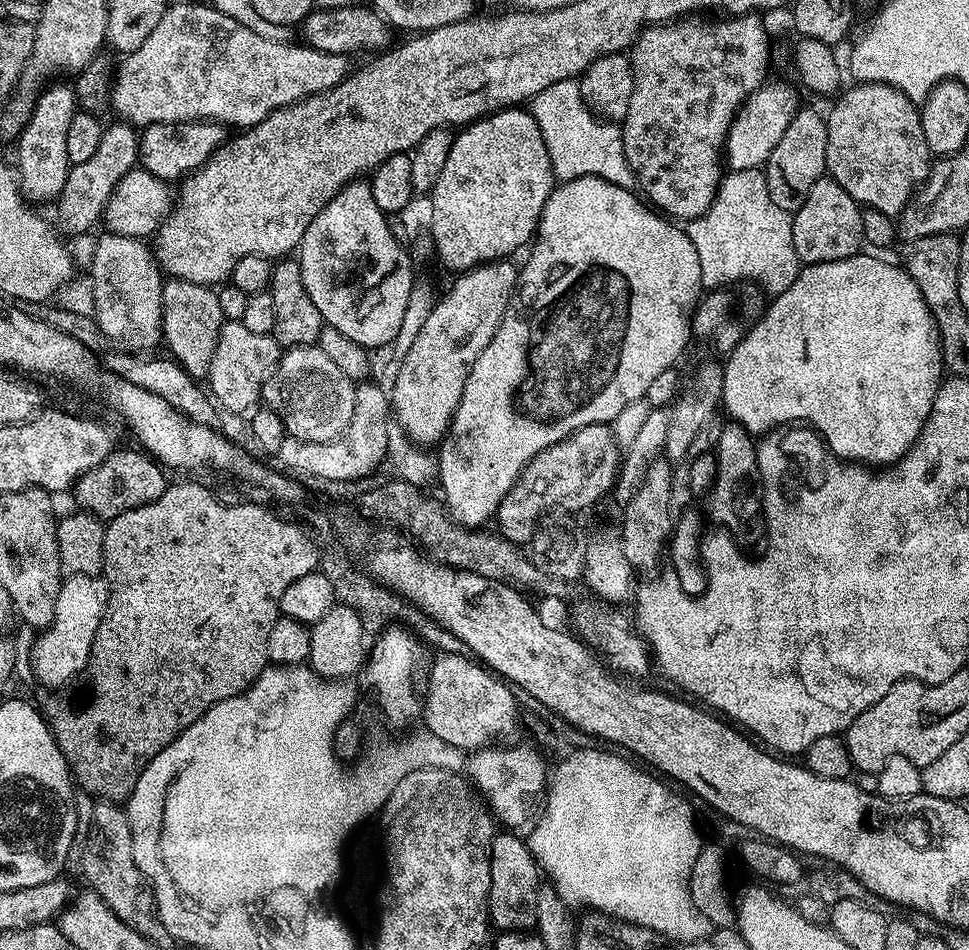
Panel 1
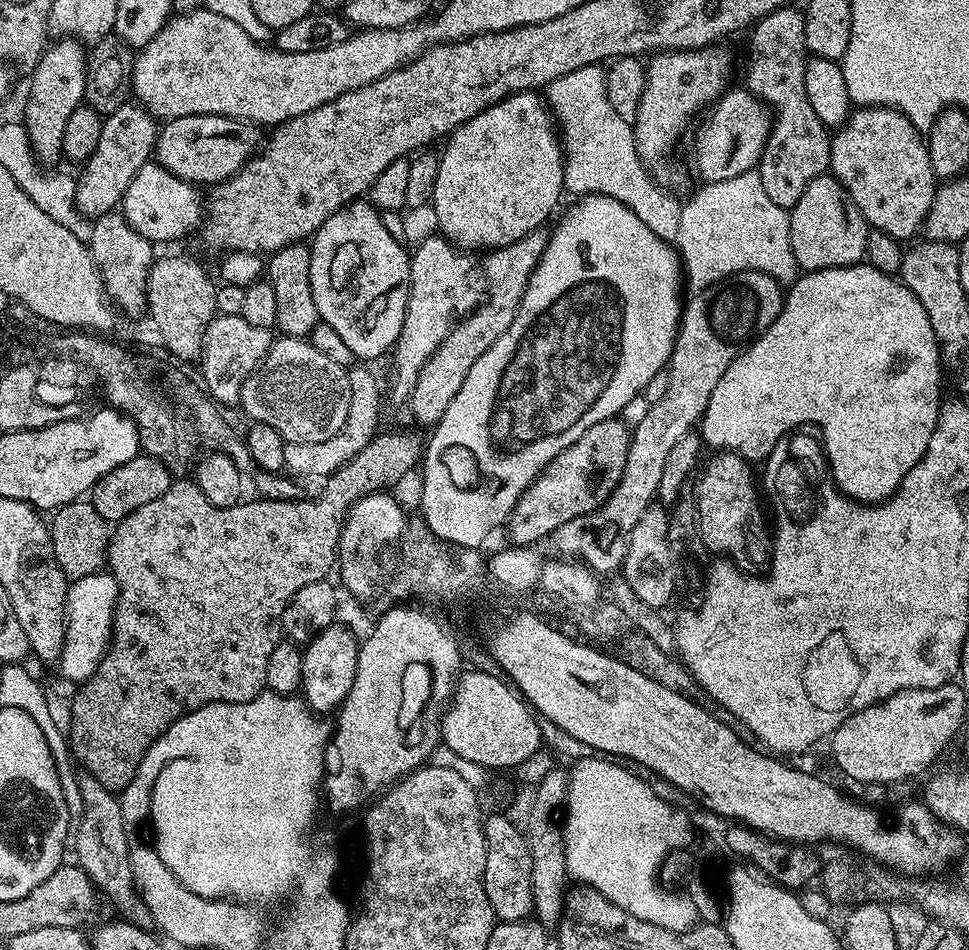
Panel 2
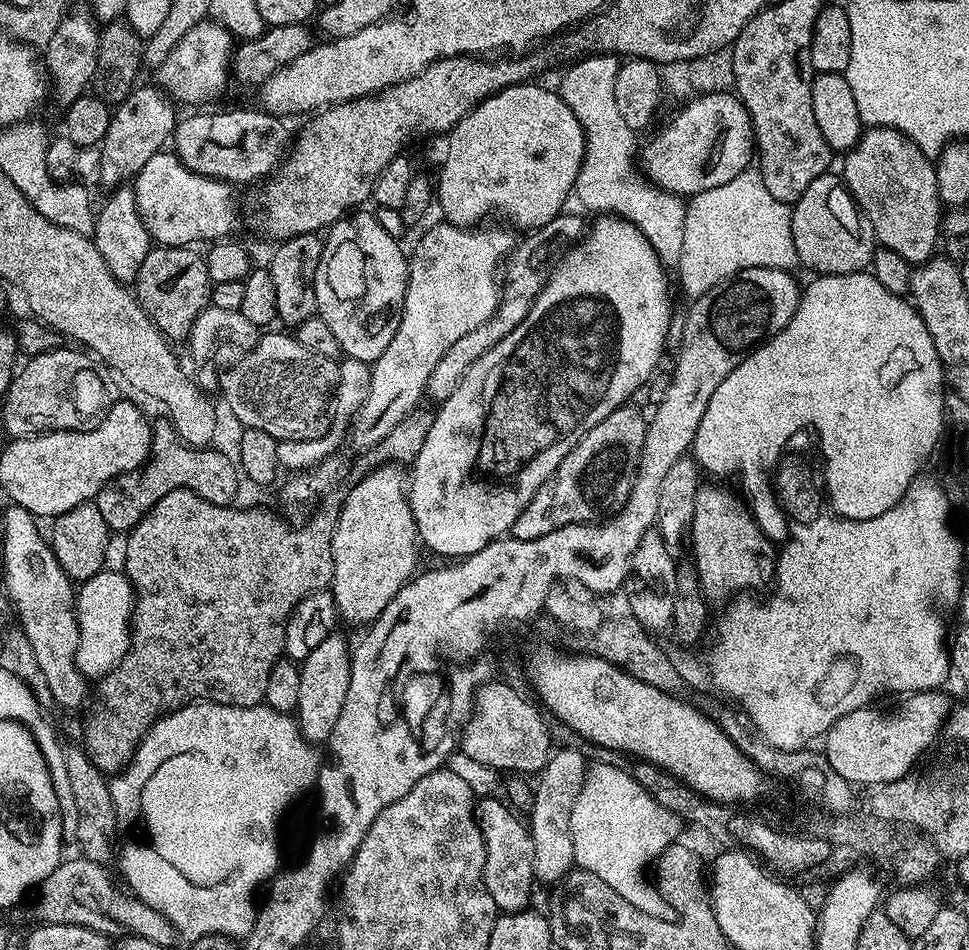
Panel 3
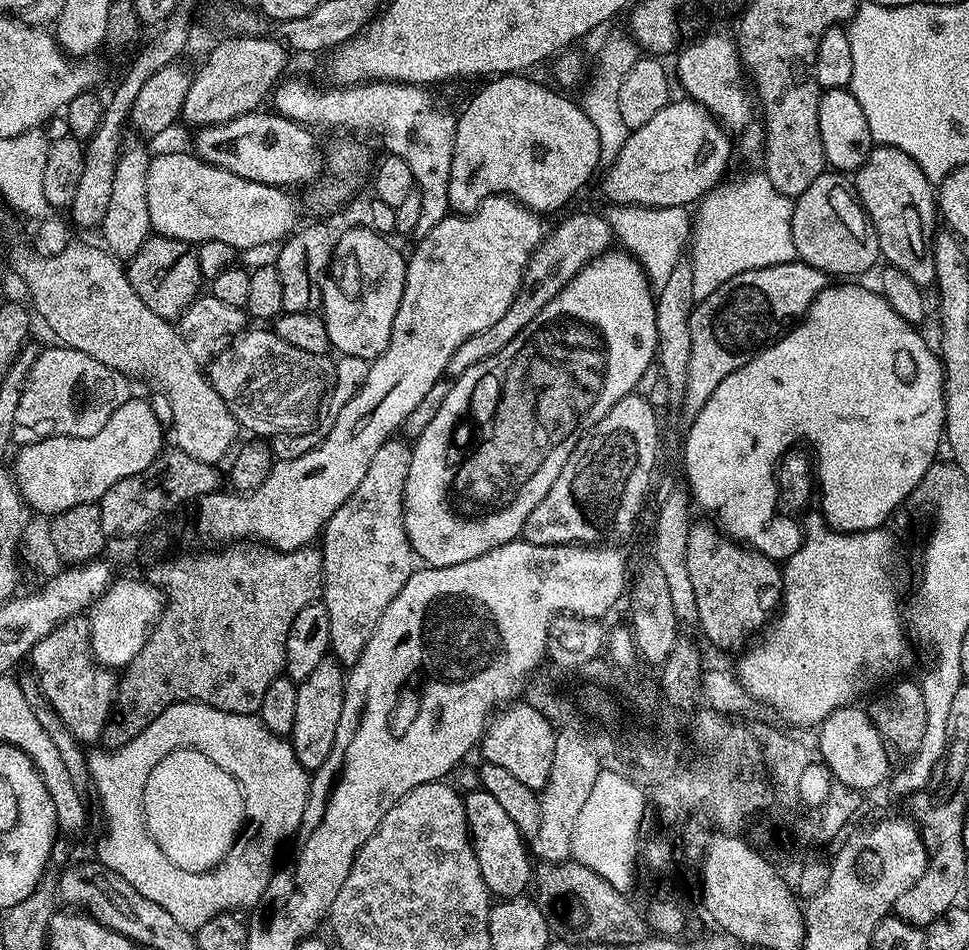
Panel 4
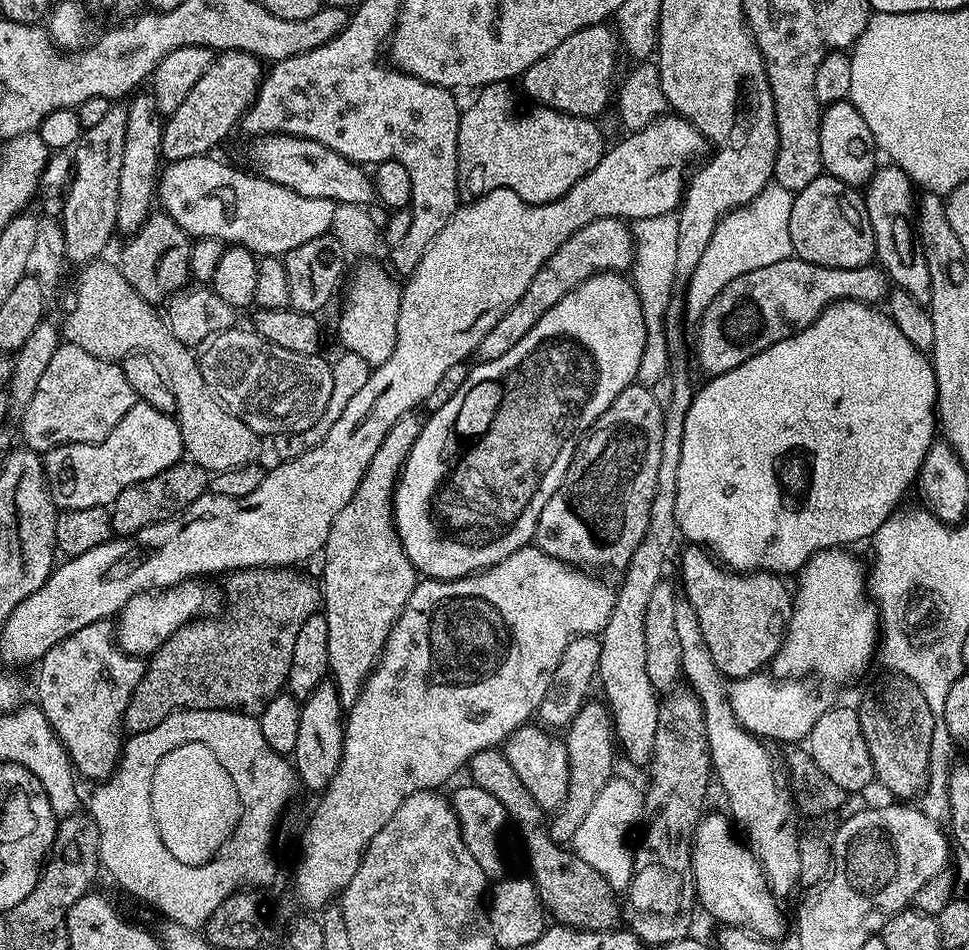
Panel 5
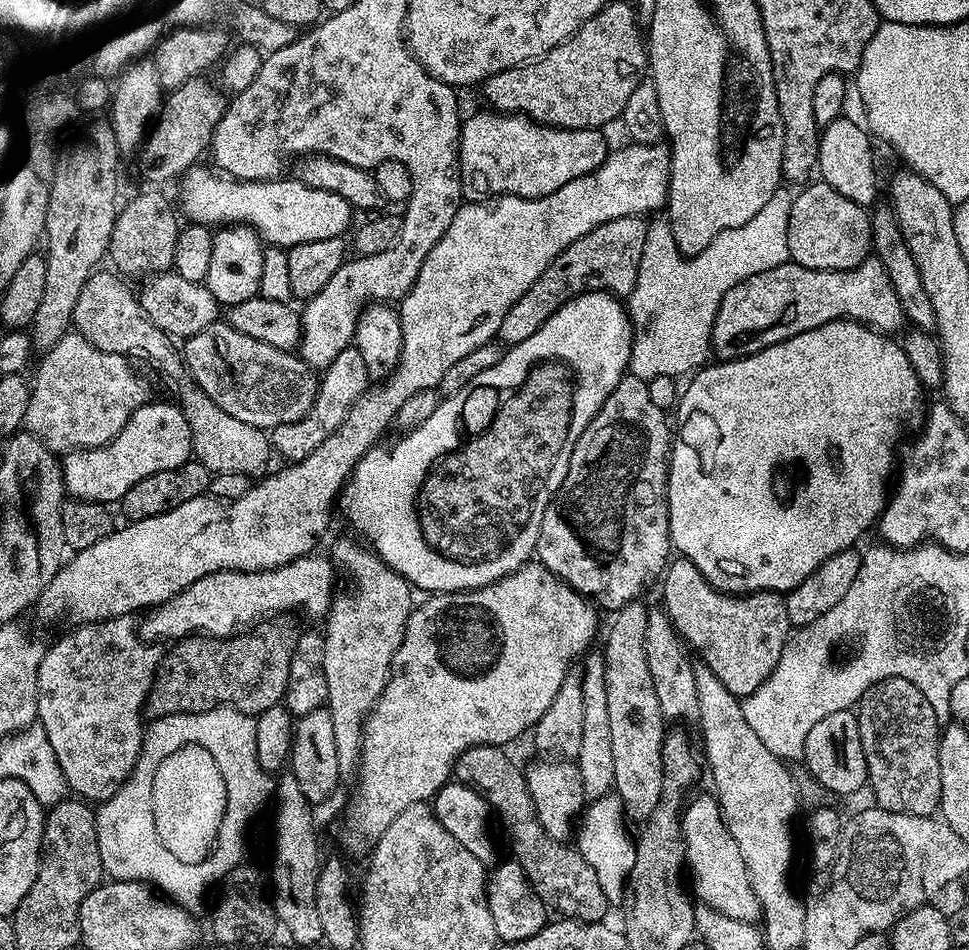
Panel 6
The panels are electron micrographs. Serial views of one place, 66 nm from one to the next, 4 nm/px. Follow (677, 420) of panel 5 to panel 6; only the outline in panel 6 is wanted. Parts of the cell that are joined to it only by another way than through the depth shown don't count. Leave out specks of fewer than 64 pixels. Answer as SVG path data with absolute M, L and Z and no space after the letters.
M633 602L615 609L608 637L604 640L604 677L606 706L610 713L610 750L614 754L614 792L624 805L625 813L644 822L662 798L664 767L662 742L666 719L654 692L646 656L646 624L649 605Z

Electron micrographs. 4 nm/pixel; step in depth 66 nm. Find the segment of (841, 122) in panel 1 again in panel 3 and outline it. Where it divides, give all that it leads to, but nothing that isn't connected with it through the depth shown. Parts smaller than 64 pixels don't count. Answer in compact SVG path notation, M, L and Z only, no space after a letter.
M868 128L843 160L844 185L876 232L879 247L894 250L894 254L913 266L931 260L937 251L936 239L942 236L942 201L938 194L935 163L926 154L922 154L922 150L918 150L918 146L914 146L910 138L893 128Z

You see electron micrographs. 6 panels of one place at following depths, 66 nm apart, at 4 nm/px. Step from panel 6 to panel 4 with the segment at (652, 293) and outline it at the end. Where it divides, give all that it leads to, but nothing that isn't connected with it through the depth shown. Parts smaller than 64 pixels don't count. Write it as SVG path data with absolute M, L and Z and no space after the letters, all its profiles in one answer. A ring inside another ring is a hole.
M760 170L742 182L726 184L712 189L696 208L690 282L697 299L704 299L736 274L771 264L790 264L797 259L792 233L793 197L778 194L770 178ZM612 206L606 212L608 225L612 227L615 239L622 243L623 251L631 256L635 256L636 260L643 266L644 272L648 276L648 282L653 289L659 290L662 286L666 286L666 278L670 278L670 274L674 270L676 261L681 255L680 252L680 215L679 208L641 208L639 206Z

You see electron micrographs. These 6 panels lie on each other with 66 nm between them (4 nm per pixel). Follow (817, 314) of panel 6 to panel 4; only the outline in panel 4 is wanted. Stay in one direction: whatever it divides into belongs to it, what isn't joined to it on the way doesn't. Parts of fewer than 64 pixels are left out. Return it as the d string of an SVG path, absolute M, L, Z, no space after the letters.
M771 264L765 268L750 269L736 274L704 299L697 299L690 314L690 368L686 370L686 390L682 401L685 421L691 422L700 413L706 398L714 394L722 378L746 366L746 362L752 359L759 349L774 340L779 340L789 328L803 321L814 298L818 298L818 294L822 289L829 287L829 284L829 277L822 270L809 264Z

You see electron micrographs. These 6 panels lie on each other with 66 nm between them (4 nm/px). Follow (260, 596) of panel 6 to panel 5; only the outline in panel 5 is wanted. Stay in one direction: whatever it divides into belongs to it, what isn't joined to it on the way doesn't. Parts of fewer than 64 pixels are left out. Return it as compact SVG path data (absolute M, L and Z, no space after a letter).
M196 578L183 580L172 588L162 588L157 592L140 592L130 597L126 606L120 609L118 619L115 621L116 628L114 624L114 639L124 652L128 652L131 656L146 658L157 652L170 638L170 634L174 634L174 630L211 613L208 611L215 604L215 590L208 585L208 582L201 583Z

